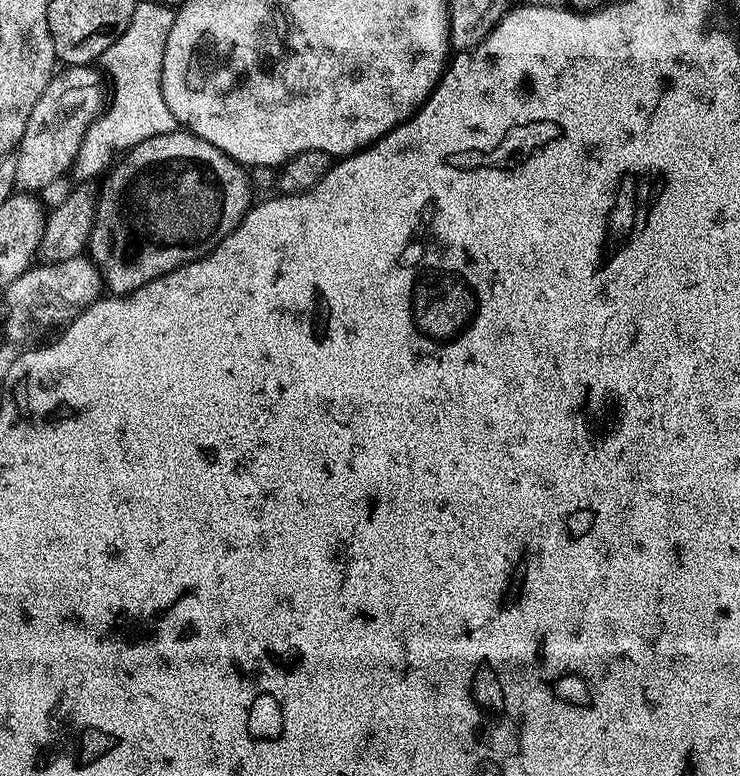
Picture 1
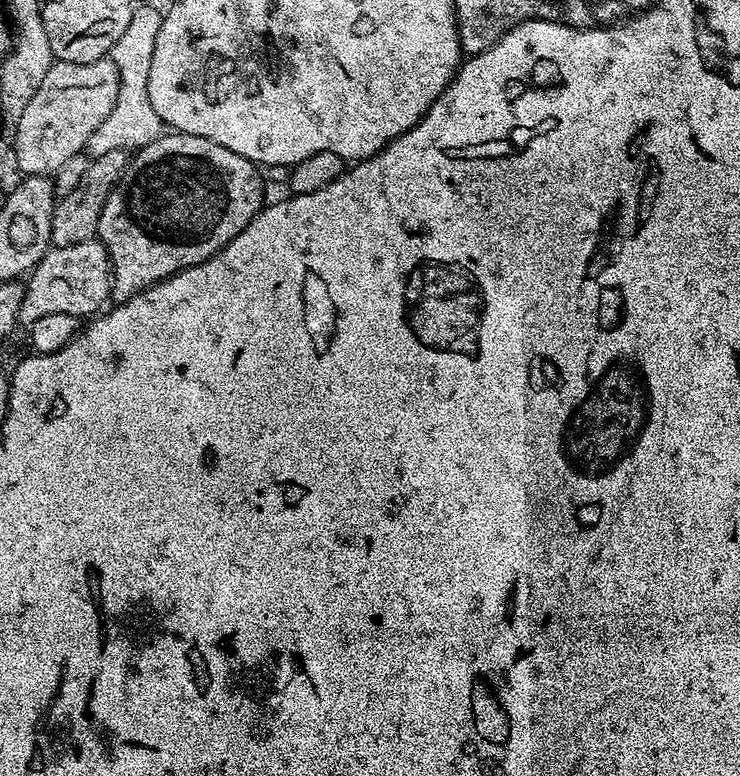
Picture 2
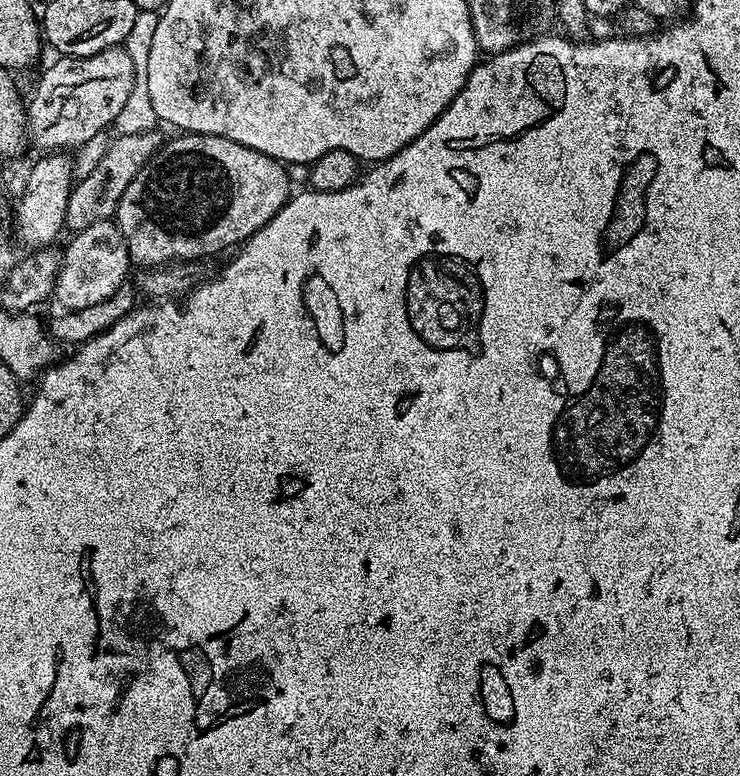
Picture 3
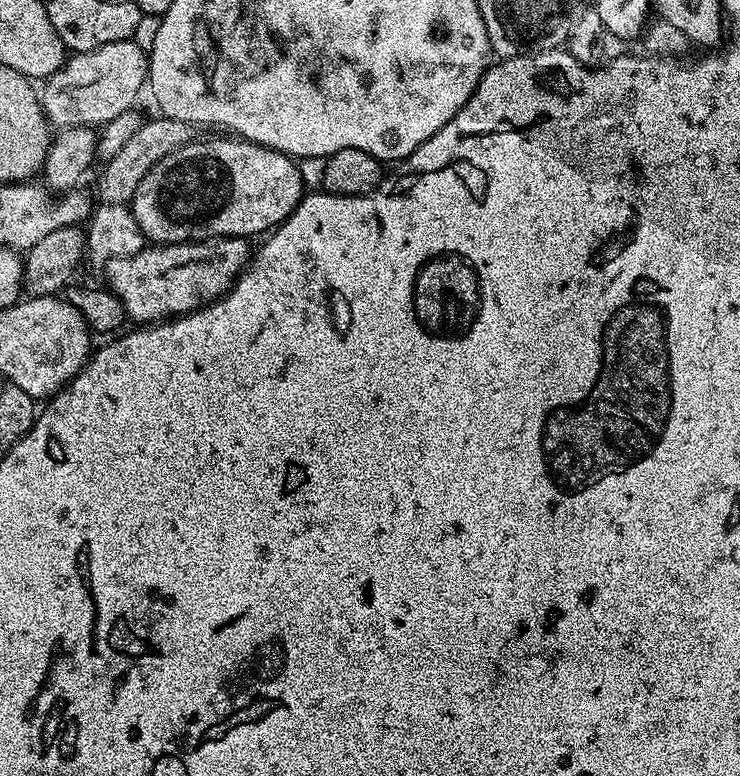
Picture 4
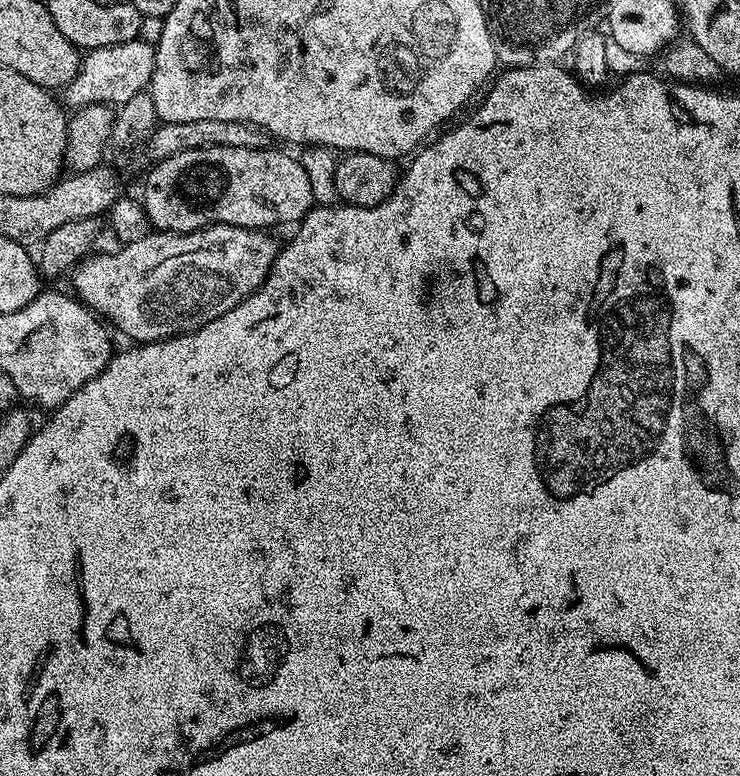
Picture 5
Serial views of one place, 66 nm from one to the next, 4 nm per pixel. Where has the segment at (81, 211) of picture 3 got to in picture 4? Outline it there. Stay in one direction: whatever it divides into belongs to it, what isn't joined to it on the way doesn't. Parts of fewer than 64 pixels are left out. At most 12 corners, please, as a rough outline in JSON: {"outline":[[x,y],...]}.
{"outline":[[157,115],[136,128],[100,172],[100,200],[128,204],[162,158],[197,125]]}

